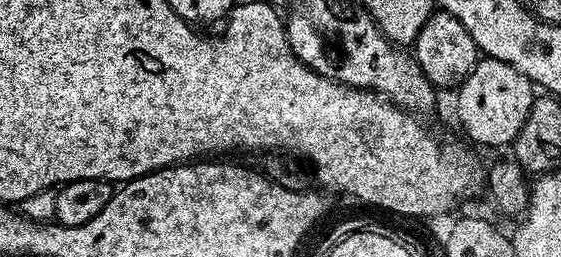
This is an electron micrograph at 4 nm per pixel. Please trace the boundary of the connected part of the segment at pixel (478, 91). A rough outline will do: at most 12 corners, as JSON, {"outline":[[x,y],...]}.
{"outline":[[483,56],[458,87],[474,145],[510,147],[537,90]]}

